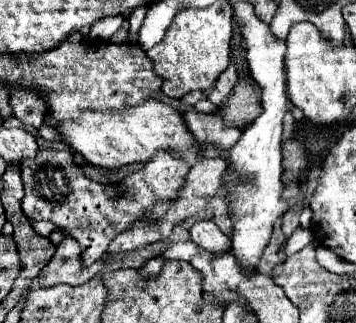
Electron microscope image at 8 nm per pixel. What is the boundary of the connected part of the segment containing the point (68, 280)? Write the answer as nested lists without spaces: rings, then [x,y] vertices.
[[[65,236],[61,244],[57,244],[55,256],[49,260],[49,264],[41,270],[41,274],[33,280],[31,288],[49,288],[55,284],[69,284],[79,286],[91,280],[101,270],[101,262],[91,264],[89,268],[79,266],[79,244]]]

